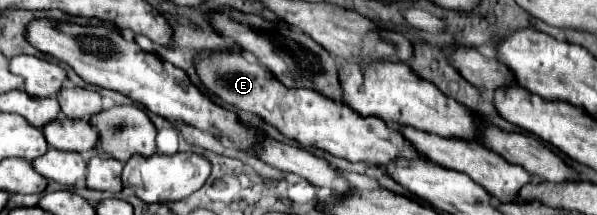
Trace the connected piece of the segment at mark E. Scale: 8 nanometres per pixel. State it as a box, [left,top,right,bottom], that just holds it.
[197,52,421,166]

